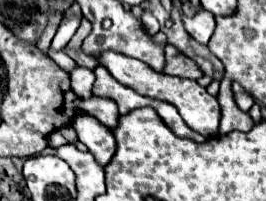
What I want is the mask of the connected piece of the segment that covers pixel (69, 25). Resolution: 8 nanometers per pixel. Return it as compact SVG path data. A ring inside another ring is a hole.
M71 16L69 20L65 20L65 22L59 26L59 30L57 30L55 38L53 38L53 44L51 44L53 50L63 50L63 46L73 38L75 30L79 28L79 20L81 20L81 18Z

